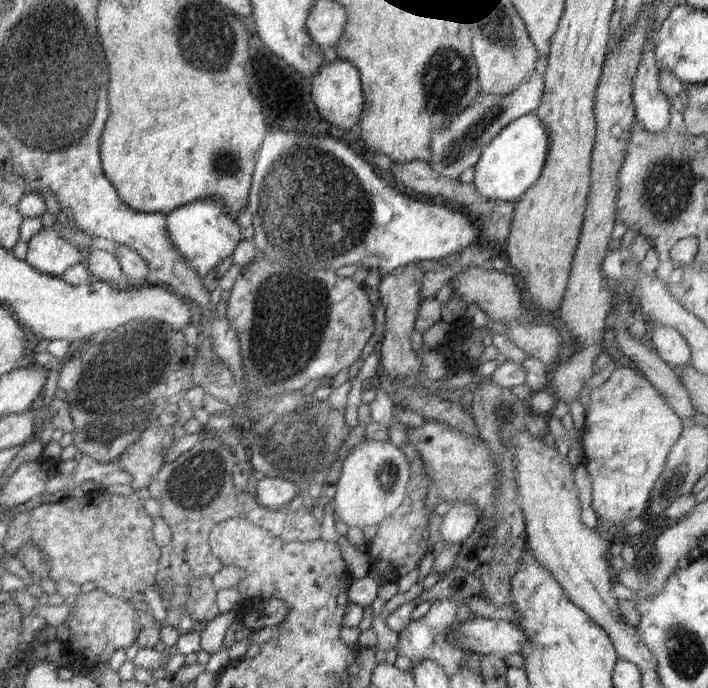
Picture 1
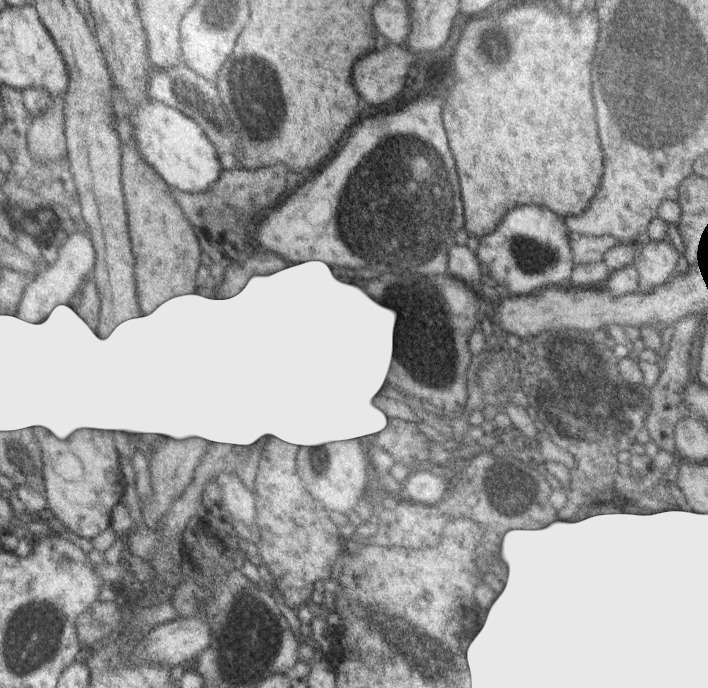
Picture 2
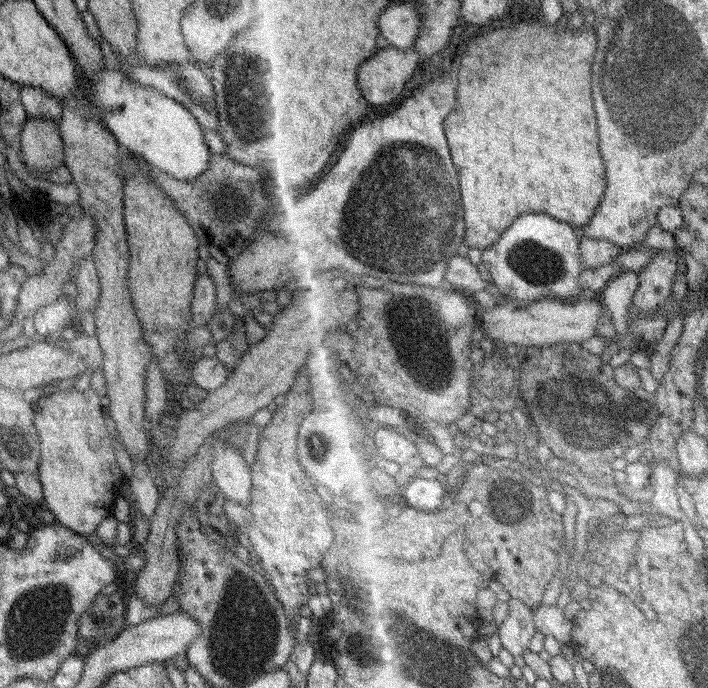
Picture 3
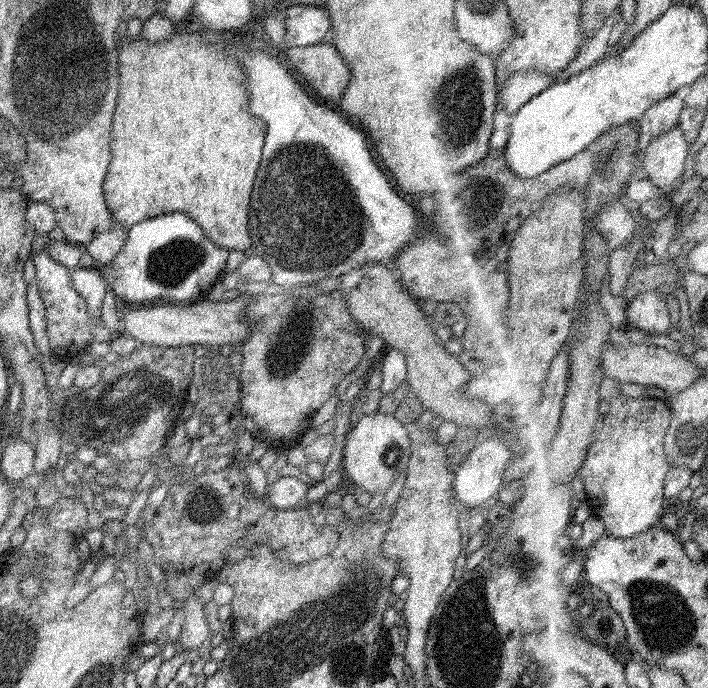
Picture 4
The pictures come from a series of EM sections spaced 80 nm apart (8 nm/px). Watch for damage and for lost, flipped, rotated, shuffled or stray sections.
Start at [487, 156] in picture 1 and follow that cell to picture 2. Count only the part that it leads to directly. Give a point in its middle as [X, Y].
[179, 150]

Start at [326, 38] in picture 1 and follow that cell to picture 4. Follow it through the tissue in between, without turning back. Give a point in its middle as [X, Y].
[305, 25]

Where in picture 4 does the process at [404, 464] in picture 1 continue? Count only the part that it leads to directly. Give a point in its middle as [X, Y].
[379, 449]

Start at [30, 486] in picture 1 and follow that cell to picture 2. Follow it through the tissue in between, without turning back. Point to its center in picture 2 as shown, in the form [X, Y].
[697, 483]

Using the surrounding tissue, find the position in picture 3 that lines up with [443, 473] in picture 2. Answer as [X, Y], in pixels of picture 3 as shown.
[444, 481]

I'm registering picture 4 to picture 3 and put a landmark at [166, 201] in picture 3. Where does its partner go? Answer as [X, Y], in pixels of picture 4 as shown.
[538, 203]

